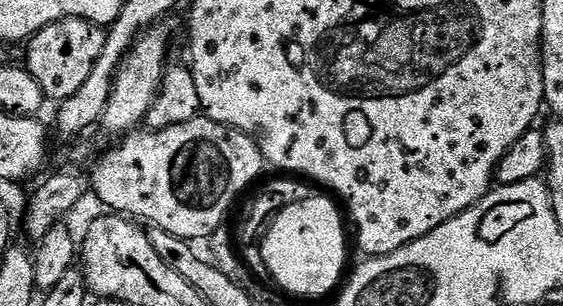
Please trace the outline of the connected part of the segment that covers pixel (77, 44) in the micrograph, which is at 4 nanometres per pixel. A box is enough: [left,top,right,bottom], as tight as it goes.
[26,18,105,104]

